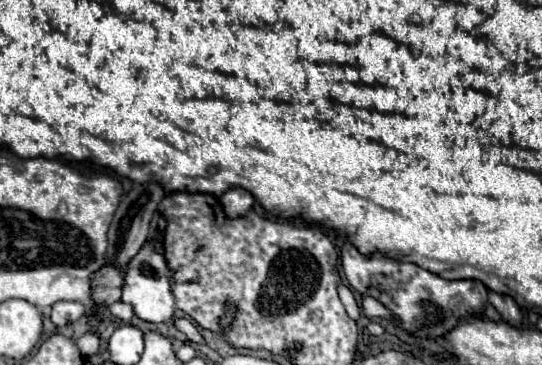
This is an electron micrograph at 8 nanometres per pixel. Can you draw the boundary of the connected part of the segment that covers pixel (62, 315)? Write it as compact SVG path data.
M57 301L53 305L51 321L57 327L65 327L69 323L75 323L79 317L83 317L83 313L85 313L85 305L81 305L79 301Z

